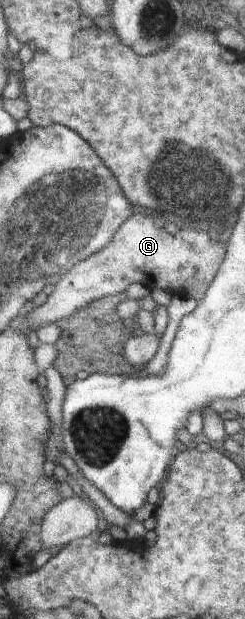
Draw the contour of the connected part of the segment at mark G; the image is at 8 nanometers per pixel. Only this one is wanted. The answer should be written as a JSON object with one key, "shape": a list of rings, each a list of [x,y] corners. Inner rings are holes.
{"shape":[[[143,213],[128,217],[117,229],[108,246],[81,260],[63,275],[45,303],[26,312],[24,318],[17,317],[18,332],[27,337],[29,331],[37,332],[41,326],[55,324],[59,319],[75,315],[79,309],[93,301],[107,296],[123,297],[125,289],[132,283],[141,283],[150,290],[157,287],[199,302],[219,271],[227,243],[211,243],[208,234],[203,233],[203,227],[197,227],[194,231],[184,228],[173,237],[156,219],[156,214]]]}

